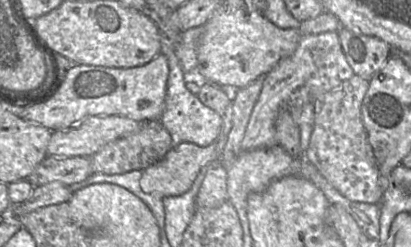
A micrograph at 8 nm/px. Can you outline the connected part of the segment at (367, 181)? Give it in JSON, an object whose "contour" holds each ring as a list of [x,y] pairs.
{"contour":[[[354,75],[332,91],[317,96],[314,100],[314,127],[310,142],[303,157],[344,197],[354,202],[379,205],[384,190],[380,183],[380,171],[368,140],[361,115],[361,105],[369,89],[369,79]]]}

